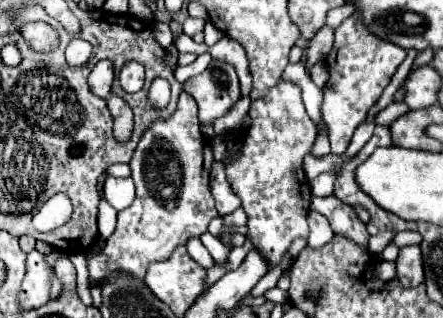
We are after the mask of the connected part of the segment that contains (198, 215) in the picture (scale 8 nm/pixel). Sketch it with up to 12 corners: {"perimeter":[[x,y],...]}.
{"perimeter":[[197,104],[139,140],[137,198],[103,254],[86,254],[89,286],[207,232],[217,216],[203,172]]}

